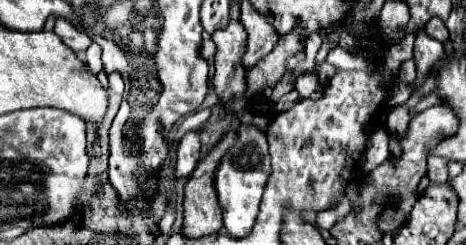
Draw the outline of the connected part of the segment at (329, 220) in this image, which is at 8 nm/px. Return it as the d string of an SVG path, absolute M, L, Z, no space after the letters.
M323 211L323 213L317 213L317 227L329 229L337 221L337 217L339 217L339 211Z

